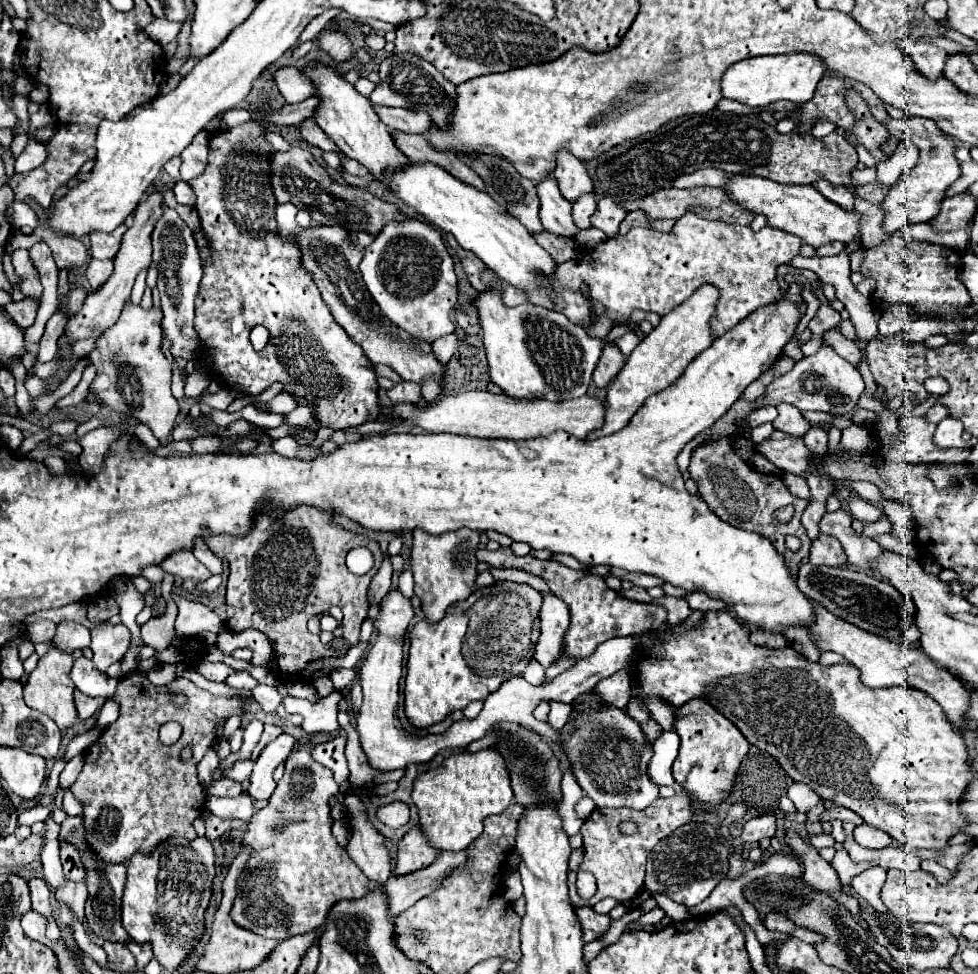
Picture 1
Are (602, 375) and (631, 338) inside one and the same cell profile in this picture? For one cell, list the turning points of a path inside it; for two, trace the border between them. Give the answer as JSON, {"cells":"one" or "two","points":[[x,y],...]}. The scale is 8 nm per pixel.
{"cells":"two","points":[[614,342],[617,344],[617,347],[620,349],[620,352],[623,353],[624,356],[627,356]]}

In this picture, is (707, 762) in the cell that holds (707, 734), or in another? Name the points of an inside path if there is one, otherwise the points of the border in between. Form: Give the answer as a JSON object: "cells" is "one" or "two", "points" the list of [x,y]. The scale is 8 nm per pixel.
{"cells":"one","points":[[704,748]]}

